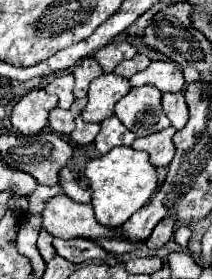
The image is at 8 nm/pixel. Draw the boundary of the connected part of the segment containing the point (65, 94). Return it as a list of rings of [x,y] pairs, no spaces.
[[[63,72],[63,74],[57,74],[55,78],[51,78],[45,88],[43,88],[47,94],[55,94],[59,98],[59,108],[63,110],[69,110],[69,106],[73,104],[75,96],[73,96],[73,74],[69,72]]]

